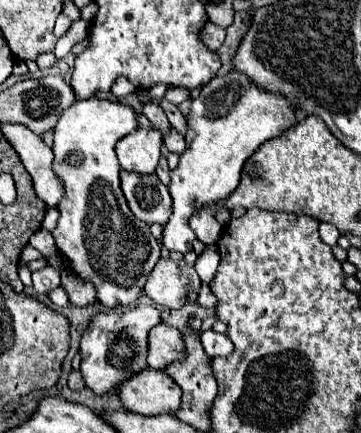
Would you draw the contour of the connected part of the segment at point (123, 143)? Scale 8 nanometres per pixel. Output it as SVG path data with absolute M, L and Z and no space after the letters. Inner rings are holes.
M135 129L131 135L125 135L117 141L115 151L119 157L119 163L125 171L135 173L155 173L157 161L161 157L161 135L155 129Z

